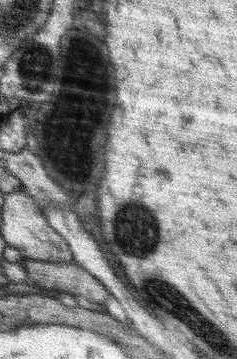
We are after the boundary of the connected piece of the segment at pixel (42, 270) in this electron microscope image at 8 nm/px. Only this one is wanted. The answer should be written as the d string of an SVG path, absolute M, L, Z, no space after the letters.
M29 258L19 260L29 278L40 288L57 288L71 294L81 294L93 302L104 303L111 293L107 287L75 262L45 262Z

